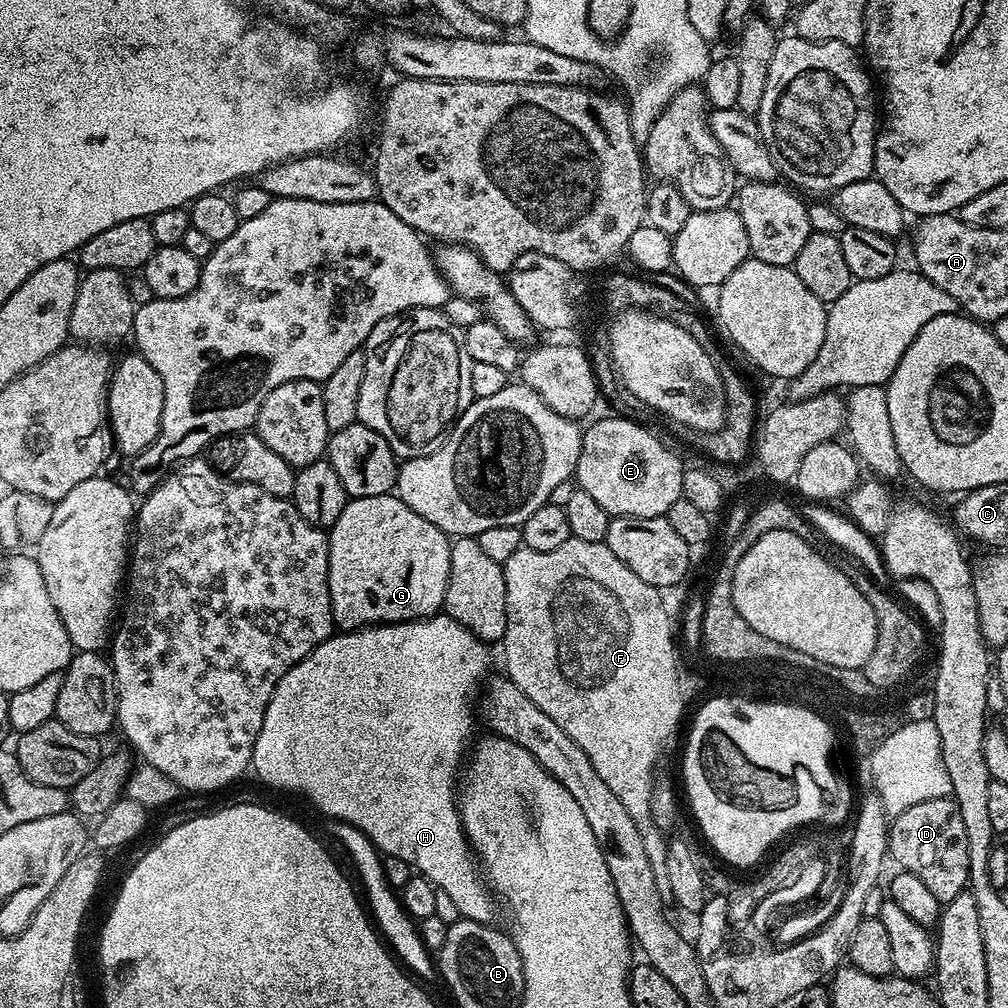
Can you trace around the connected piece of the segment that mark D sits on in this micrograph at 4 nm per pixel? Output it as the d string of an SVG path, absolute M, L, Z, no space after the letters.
M943 796L920 800L914 806L902 810L902 814L891 817L888 825L888 856L896 859L896 868L915 874L924 885L940 900L941 905L949 904L958 894L969 887L968 851L966 850L966 825L962 822L962 814L956 801Z

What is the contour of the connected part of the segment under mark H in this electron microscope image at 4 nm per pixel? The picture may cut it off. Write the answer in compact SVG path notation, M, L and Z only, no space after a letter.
M446 614L429 616L427 620L407 620L401 624L374 624L333 634L323 640L313 652L306 654L306 658L302 658L302 662L293 666L291 673L283 676L276 684L270 706L266 706L266 718L262 718L262 730L258 730L258 738L254 742L250 765L251 771L256 771L266 783L273 784L276 788L285 788L288 792L301 792L314 807L321 808L328 815L326 817L356 827L366 838L372 840L373 846L384 856L402 858L402 862L410 865L419 875L425 876L439 891L446 893L458 905L463 919L483 924L493 923L492 915L496 908L498 912L498 904L482 875L481 865L468 843L468 835L460 821L454 784L452 788L452 767L456 764L456 751L460 745L466 745L472 736L474 705L489 675L488 648L485 641L470 634L466 626L454 622L454 618Z

